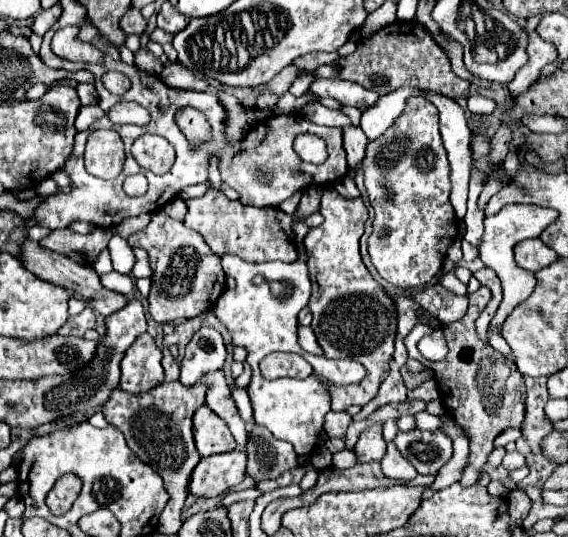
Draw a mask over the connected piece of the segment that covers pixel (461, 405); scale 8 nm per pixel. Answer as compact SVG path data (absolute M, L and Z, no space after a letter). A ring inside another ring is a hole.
M480 287L476 293L472 293L468 297L470 297L470 305L468 305L466 317L458 319L456 323L446 325L444 335L446 335L450 353L444 361L432 363L432 361L426 361L418 353L418 328L420 341L433 331L427 325L415 325L404 343L410 359L416 359L416 361L424 363L426 367L430 367L434 371L438 387L448 387L448 389L442 389L442 403L448 411L448 415L452 415L458 421L458 425L464 427L474 437L474 445L470 445L468 467L464 469L464 475L462 475L462 485L474 485L480 479L480 471L482 471L484 463L488 461L488 455L494 449L494 439L508 427L522 429L522 423L526 417L524 377L520 375L520 371L516 369L516 365L510 359L506 359L500 351L492 349L486 341L482 341L474 329L478 315L484 311L486 303L492 299L490 289ZM502 361L504 361L504 365L502 365ZM488 403L490 403L490 409L488 409Z

